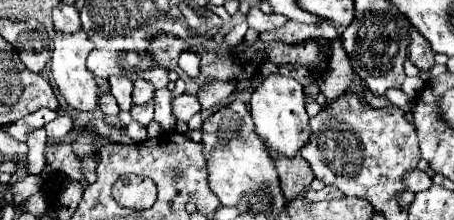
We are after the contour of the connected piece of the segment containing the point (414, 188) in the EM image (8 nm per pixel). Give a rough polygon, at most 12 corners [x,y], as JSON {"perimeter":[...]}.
{"perimeter":[[413,169],[403,175],[405,191],[425,191],[431,177],[425,171]]}

